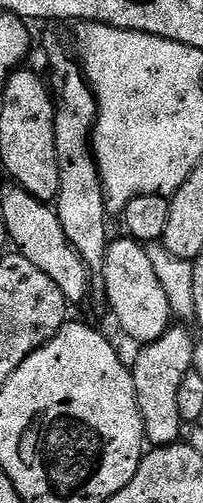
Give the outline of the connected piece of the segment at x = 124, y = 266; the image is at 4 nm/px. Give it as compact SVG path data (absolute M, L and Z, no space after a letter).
M129 237L121 238L115 238L106 248L106 260L102 263L100 278L106 286L106 299L114 310L114 319L122 326L123 333L135 339L138 345L145 345L164 337L172 325L168 296L156 277L146 247Z

